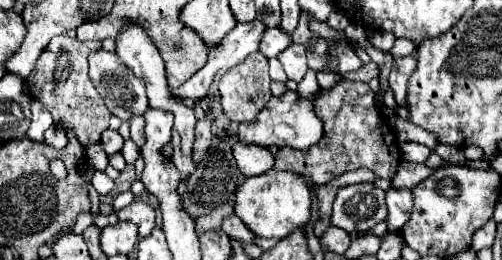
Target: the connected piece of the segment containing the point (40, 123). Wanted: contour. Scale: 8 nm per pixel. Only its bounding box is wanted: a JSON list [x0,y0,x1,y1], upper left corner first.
[28,99,54,141]

